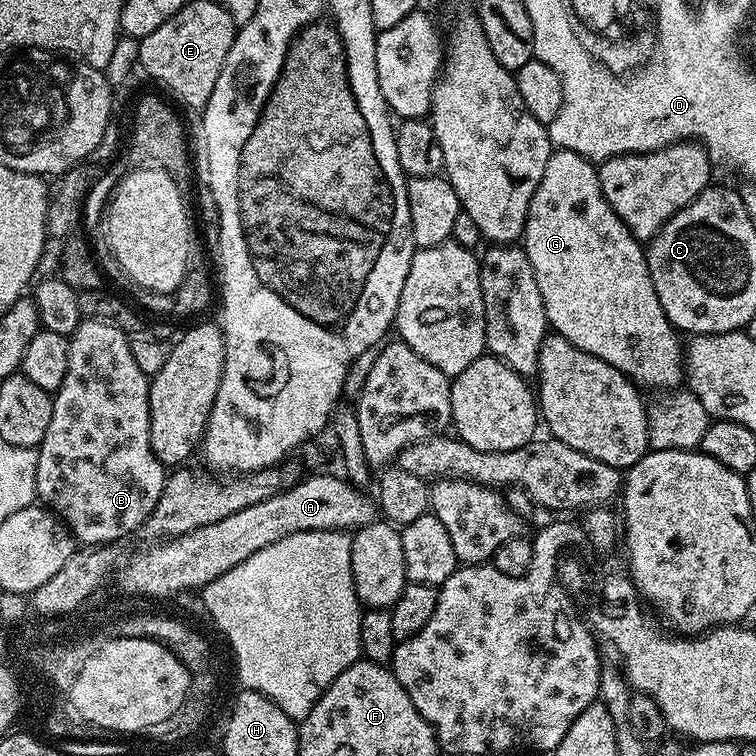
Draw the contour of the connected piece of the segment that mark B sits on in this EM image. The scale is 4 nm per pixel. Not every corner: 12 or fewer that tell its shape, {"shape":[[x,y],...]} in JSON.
{"shape":[[81,319],[36,495],[84,546],[139,533],[166,465],[129,333]]}

